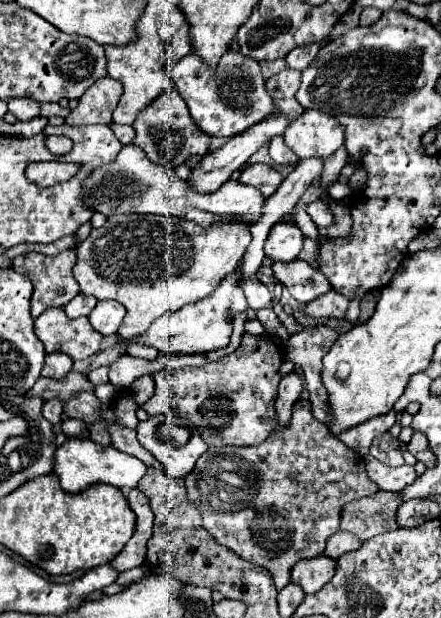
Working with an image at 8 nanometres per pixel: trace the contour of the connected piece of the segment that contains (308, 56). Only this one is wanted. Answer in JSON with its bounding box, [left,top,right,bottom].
[285,44,323,70]

